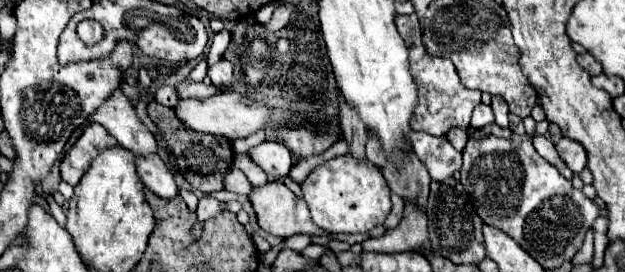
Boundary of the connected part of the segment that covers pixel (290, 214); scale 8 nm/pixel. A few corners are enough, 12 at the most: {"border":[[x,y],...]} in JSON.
{"border":[[283,182],[253,186],[257,224],[279,238],[328,235],[350,246],[367,233],[332,234],[313,224],[305,200]]}

